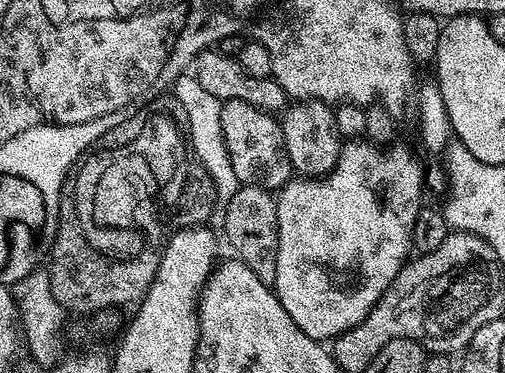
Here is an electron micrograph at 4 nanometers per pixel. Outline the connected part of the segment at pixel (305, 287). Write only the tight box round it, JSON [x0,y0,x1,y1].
[274,140,425,340]

